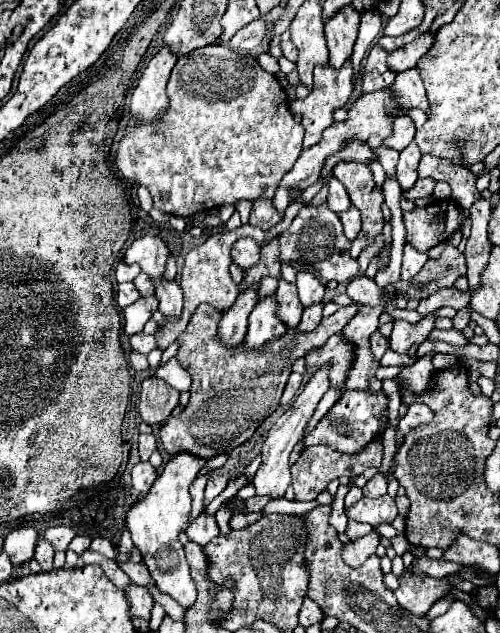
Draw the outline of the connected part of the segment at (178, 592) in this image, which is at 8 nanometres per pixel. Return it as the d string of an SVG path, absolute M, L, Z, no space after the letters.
M179 453L177 457L171 457L163 473L159 473L157 481L153 483L151 491L129 509L125 519L133 543L141 551L143 563L147 565L151 577L155 579L157 589L179 601L183 609L189 609L195 603L197 591L189 573L189 565L185 561L183 545L179 543L179 533L189 527L189 513L191 513L189 485L199 475L205 463L207 461L201 461L189 453Z

